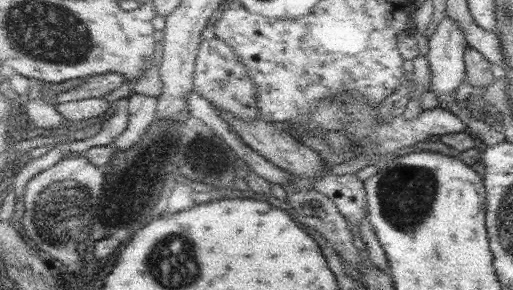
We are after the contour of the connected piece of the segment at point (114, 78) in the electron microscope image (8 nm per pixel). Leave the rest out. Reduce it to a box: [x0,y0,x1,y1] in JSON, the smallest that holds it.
[58,73,125,104]

